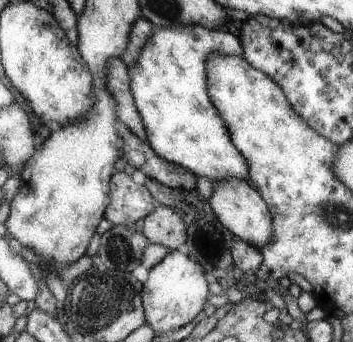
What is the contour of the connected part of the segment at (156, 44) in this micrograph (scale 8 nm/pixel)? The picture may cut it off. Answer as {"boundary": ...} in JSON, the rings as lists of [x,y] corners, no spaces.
{"boundary":[[[203,26],[157,28],[154,38],[142,52],[139,64],[129,68],[129,83],[135,107],[139,112],[150,148],[171,164],[181,165],[196,178],[207,178],[211,184],[225,180],[249,180],[249,166],[231,142],[229,130],[218,114],[209,92],[208,63],[211,56],[246,54],[242,40],[226,29]]]}

